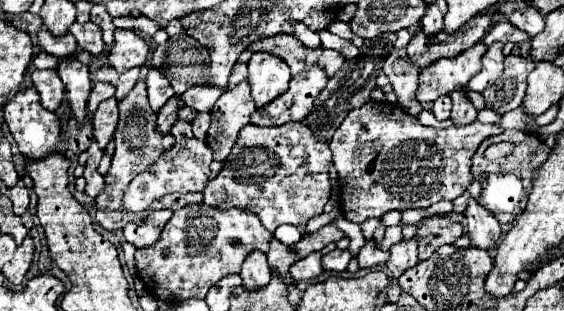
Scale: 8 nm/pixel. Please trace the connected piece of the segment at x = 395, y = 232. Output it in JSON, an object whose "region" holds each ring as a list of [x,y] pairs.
{"region":[[[397,224],[397,226],[387,228],[383,242],[379,242],[377,246],[379,246],[381,250],[389,250],[393,244],[397,244],[397,240],[403,240],[403,234],[401,234],[401,232],[403,232],[403,224]]]}

